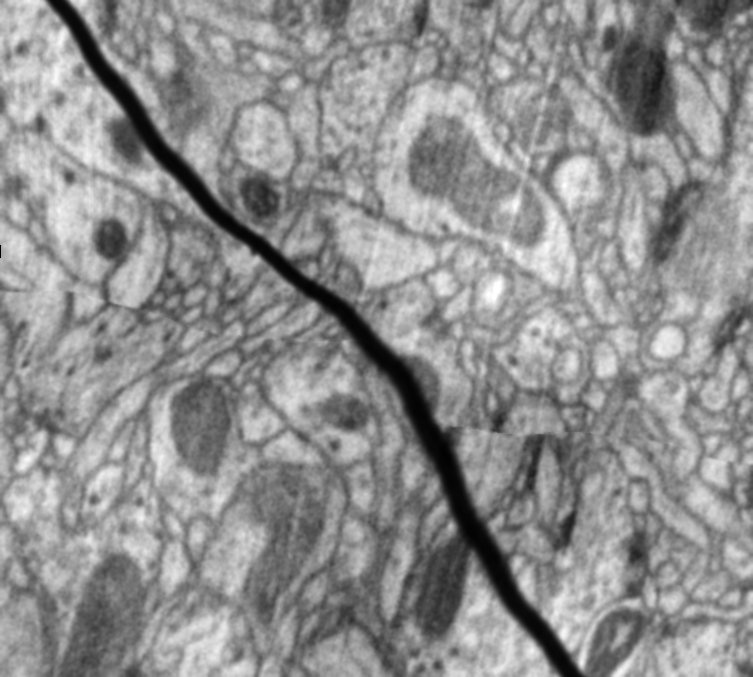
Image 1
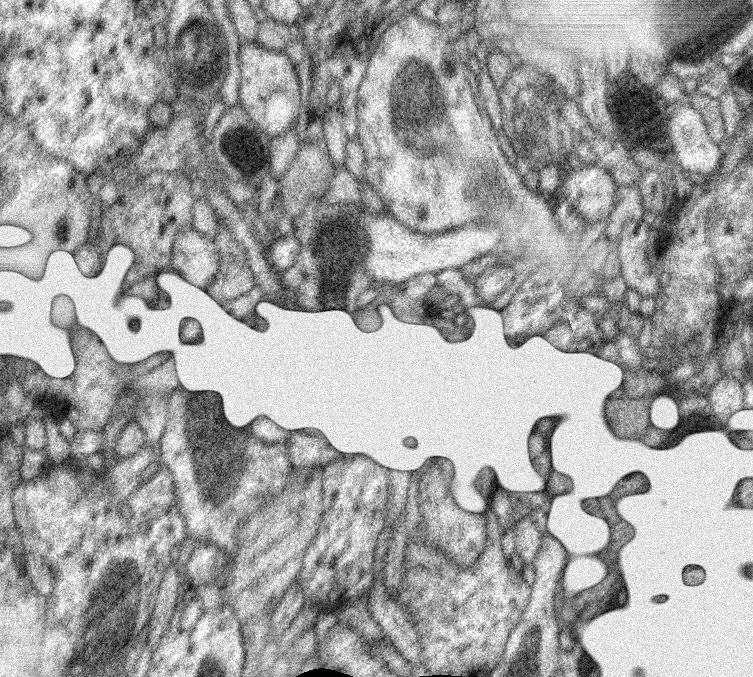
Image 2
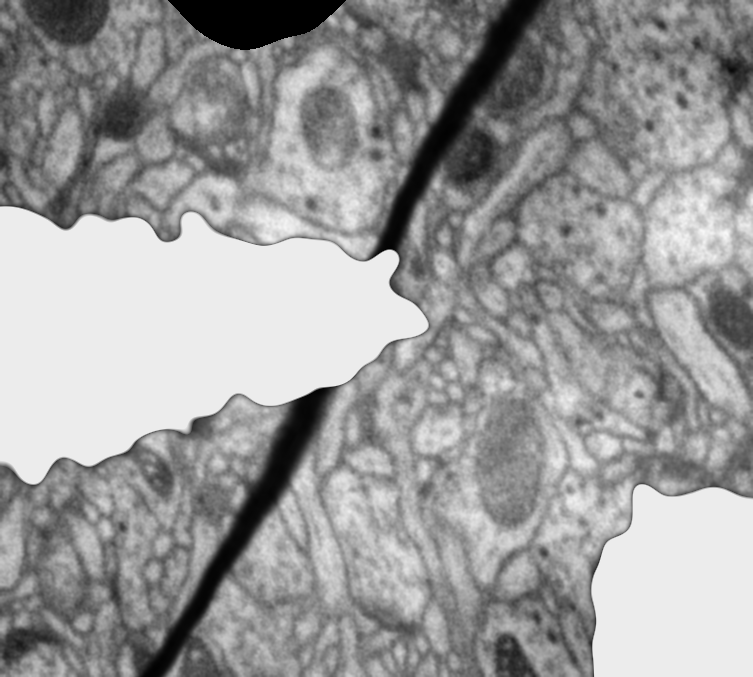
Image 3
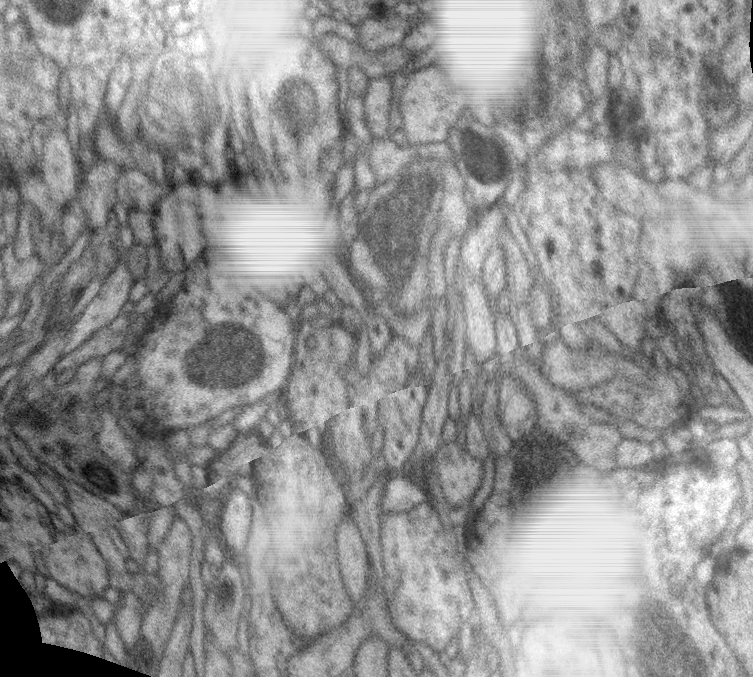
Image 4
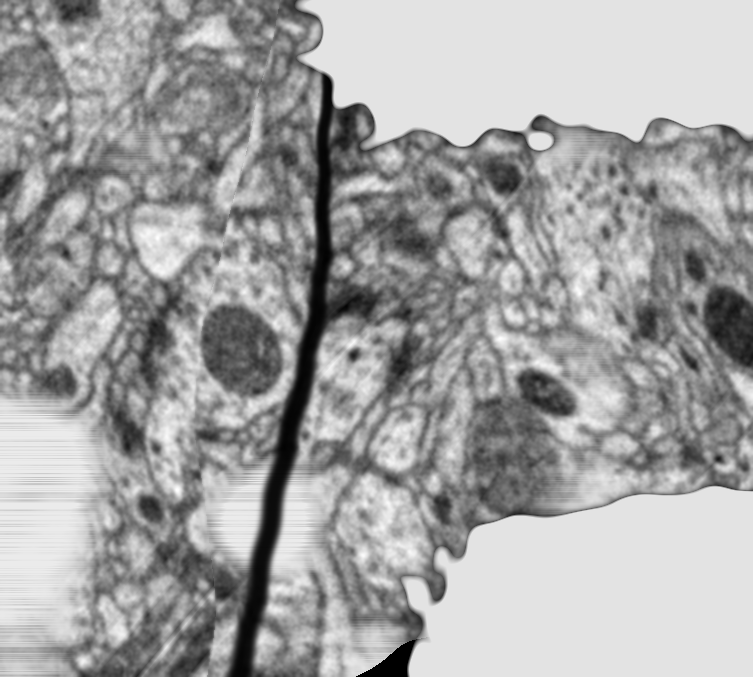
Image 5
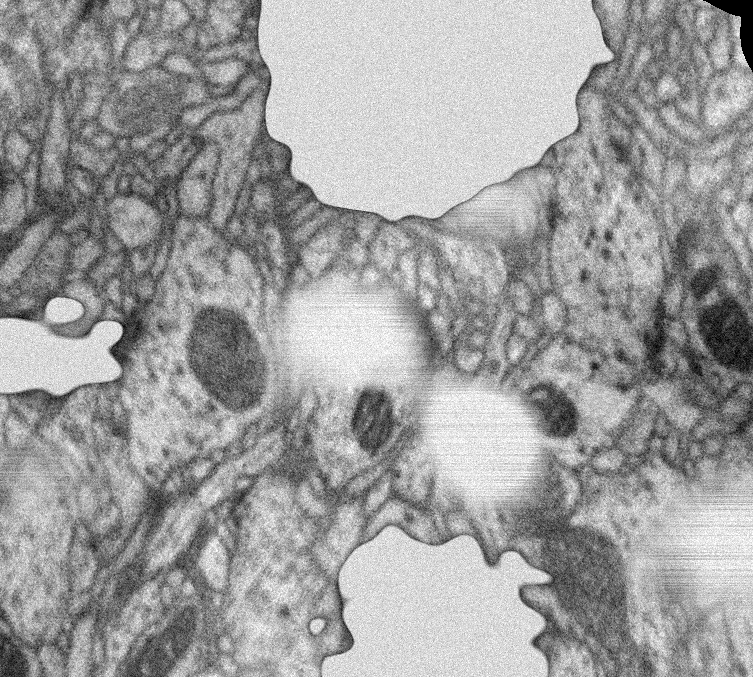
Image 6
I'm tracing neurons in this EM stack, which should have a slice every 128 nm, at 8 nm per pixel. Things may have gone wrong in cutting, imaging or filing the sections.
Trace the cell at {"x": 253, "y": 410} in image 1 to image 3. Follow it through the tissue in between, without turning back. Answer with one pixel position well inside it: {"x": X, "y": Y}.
{"x": 440, "y": 426}

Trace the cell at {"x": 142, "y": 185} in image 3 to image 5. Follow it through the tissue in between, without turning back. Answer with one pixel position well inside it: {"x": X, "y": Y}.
{"x": 110, "y": 191}

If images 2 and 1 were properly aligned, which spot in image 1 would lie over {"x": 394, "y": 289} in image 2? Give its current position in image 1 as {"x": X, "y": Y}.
{"x": 394, "y": 300}

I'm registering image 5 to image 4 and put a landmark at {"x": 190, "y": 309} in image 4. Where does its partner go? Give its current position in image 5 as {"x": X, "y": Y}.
{"x": 190, "y": 324}

